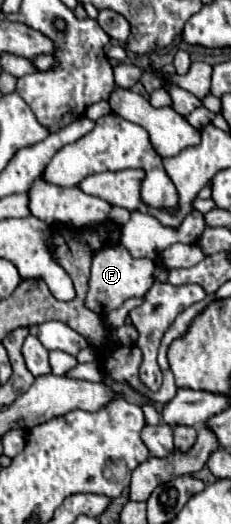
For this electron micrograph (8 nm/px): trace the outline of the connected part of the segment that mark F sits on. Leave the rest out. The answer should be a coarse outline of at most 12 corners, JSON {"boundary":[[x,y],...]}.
{"boundary":[[121,243],[93,253],[85,305],[105,319],[143,297],[155,263]]}

